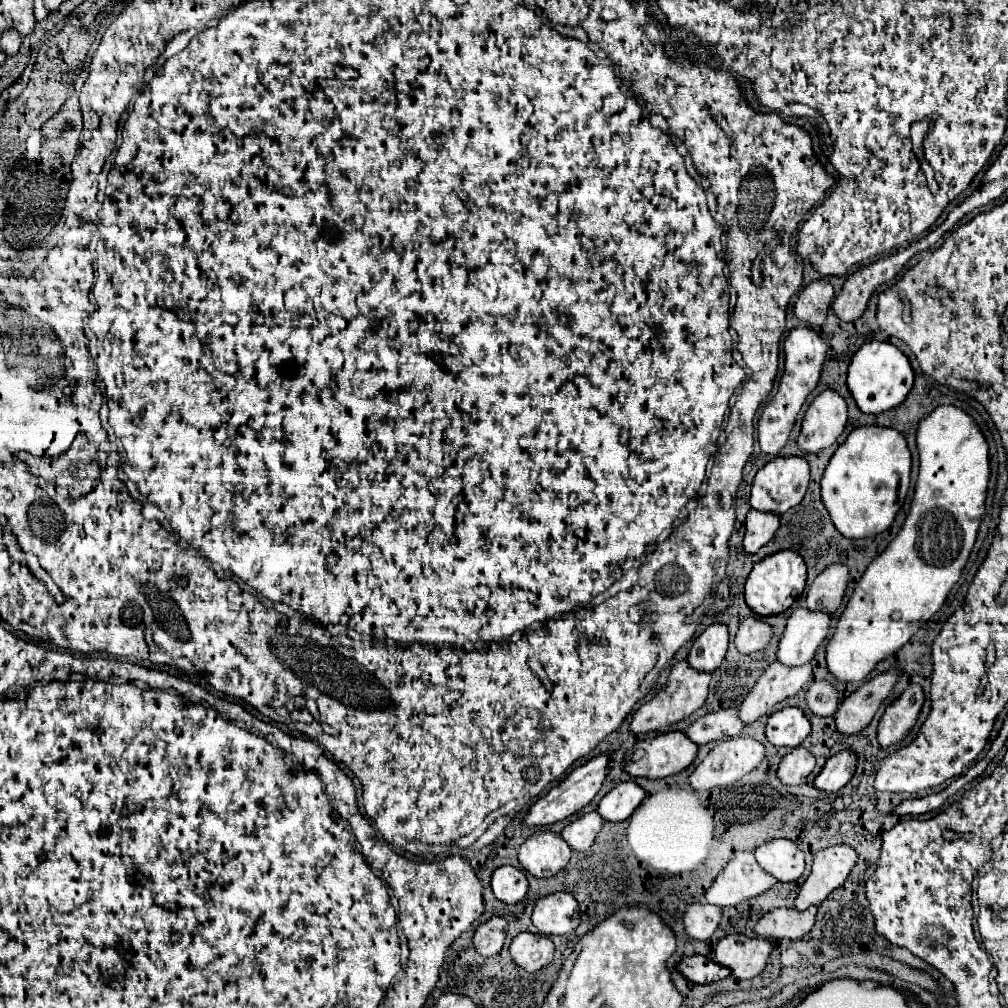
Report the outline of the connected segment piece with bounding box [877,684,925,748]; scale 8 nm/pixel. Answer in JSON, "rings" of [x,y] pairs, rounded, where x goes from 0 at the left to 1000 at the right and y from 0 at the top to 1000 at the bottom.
{"rings":[[[912,679],[902,681],[894,692],[890,692],[884,700],[880,700],[874,716],[872,716],[872,738],[876,742],[882,742],[884,738],[892,738],[902,724],[908,720],[912,706],[916,702],[918,688]]]}

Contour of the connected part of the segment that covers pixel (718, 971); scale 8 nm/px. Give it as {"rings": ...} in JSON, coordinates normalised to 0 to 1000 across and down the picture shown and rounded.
{"rings":[[[684,948],[684,950],[678,950],[674,956],[672,956],[672,962],[686,974],[689,976],[703,976],[703,974],[711,974],[711,972],[717,972],[721,968],[725,968],[723,960],[707,954],[705,950],[701,948]]]}

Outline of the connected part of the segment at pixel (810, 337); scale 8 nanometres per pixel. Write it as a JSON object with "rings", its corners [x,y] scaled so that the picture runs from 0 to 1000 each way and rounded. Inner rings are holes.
{"rings":[[[791,323],[781,331],[777,347],[779,347],[779,369],[777,369],[777,375],[773,379],[773,389],[759,403],[757,413],[753,417],[755,446],[759,450],[767,450],[767,452],[773,450],[773,446],[783,437],[783,429],[789,421],[789,413],[793,411],[799,395],[809,387],[809,383],[813,379],[814,365],[816,365],[818,351],[820,351],[820,341],[816,339],[816,335],[805,323]]]}

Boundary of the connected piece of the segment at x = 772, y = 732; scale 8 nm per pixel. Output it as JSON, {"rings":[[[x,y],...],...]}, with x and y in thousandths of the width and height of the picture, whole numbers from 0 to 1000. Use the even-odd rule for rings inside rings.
{"rings":[[[777,702],[763,710],[761,714],[761,734],[767,740],[793,740],[805,726],[803,712],[795,702]]]}

